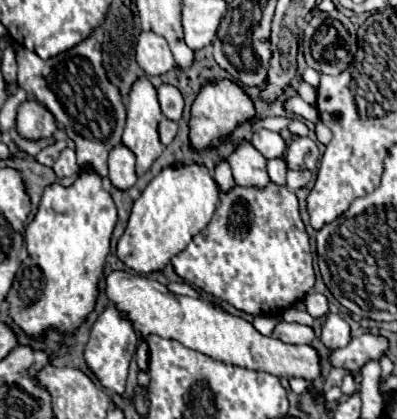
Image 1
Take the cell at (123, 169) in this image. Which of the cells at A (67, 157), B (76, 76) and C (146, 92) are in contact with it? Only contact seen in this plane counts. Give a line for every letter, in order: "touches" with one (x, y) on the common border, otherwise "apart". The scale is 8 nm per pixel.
A: apart
B: touches (107, 159)
C: touches (134, 156)

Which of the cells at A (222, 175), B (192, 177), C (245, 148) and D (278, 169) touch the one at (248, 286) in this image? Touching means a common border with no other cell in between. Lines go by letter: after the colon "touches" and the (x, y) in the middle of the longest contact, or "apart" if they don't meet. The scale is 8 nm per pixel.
A: touches (229, 190)
B: touches (197, 232)
C: touches (251, 186)
D: touches (277, 184)

